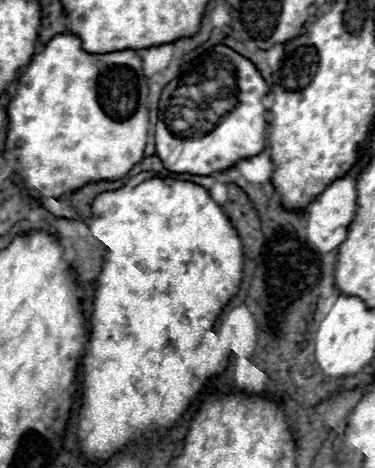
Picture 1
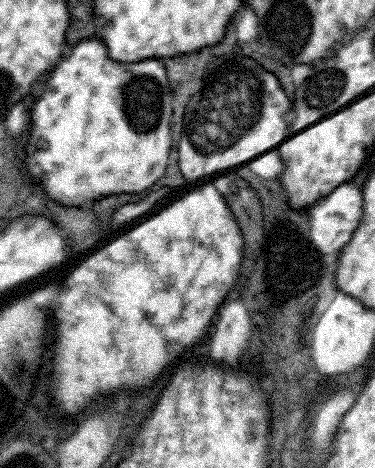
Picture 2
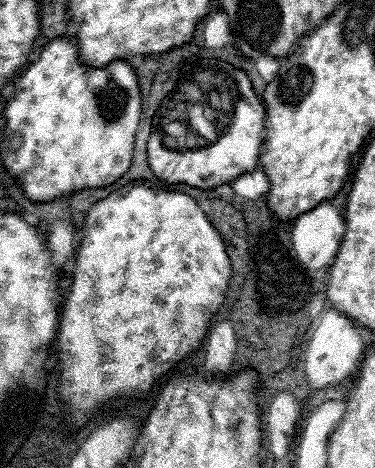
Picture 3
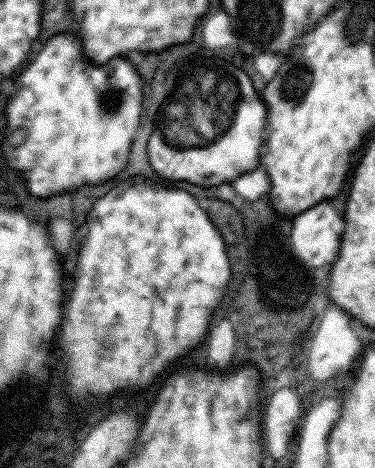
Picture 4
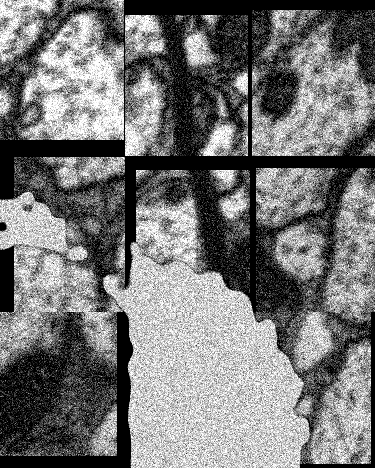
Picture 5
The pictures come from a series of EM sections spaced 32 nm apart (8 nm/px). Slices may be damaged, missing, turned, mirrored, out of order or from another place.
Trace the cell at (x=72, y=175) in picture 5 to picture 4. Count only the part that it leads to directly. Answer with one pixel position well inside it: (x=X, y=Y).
(x=79, y=119)

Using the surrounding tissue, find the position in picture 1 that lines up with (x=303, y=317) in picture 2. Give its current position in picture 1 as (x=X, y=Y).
(x=306, y=318)

